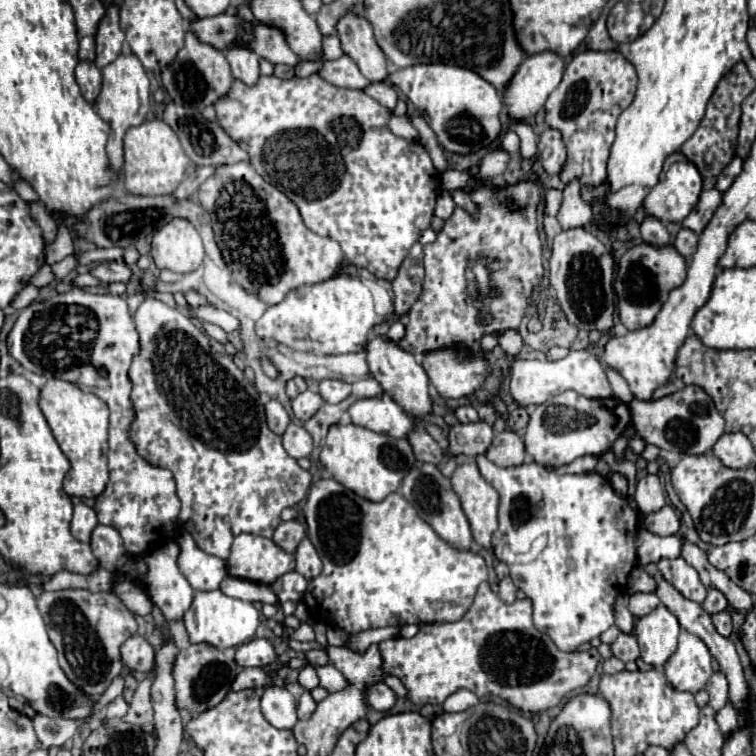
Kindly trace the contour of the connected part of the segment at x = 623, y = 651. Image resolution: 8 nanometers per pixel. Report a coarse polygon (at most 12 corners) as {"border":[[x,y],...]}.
{"border":[[619,633],[611,643],[613,657],[623,663],[639,657],[635,635]]}

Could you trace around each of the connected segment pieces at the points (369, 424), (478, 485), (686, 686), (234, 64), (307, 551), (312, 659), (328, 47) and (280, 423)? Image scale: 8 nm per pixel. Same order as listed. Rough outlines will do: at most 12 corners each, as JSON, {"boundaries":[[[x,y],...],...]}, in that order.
{"boundaries":[[[391,397],[357,399],[355,425],[407,437],[409,415]],[[475,461],[457,465],[451,487],[473,539],[491,547],[499,495]],[[681,631],[665,663],[667,683],[697,693],[713,675],[713,657],[693,633]],[[247,45],[225,55],[233,77],[249,87],[259,81],[259,57]],[[309,537],[295,551],[297,573],[307,581],[321,573],[323,565]],[[324,649],[310,650],[305,664],[325,666],[329,657]],[[323,37],[323,59],[339,59],[339,45]],[[279,401],[265,405],[267,425],[283,435],[291,423],[289,413]]]}

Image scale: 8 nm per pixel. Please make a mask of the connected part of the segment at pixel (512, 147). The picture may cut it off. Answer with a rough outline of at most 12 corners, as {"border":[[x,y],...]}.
{"border":[[509,131],[501,147],[509,155],[519,155],[519,137]]}

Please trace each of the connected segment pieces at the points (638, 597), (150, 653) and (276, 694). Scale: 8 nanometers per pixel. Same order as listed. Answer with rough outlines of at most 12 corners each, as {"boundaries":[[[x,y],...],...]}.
{"boundaries":[[[633,593],[629,611],[637,619],[661,605],[655,593]],[[141,635],[121,645],[121,659],[131,671],[151,673],[155,649]],[[267,687],[261,711],[277,729],[293,729],[297,705],[285,687]]]}

